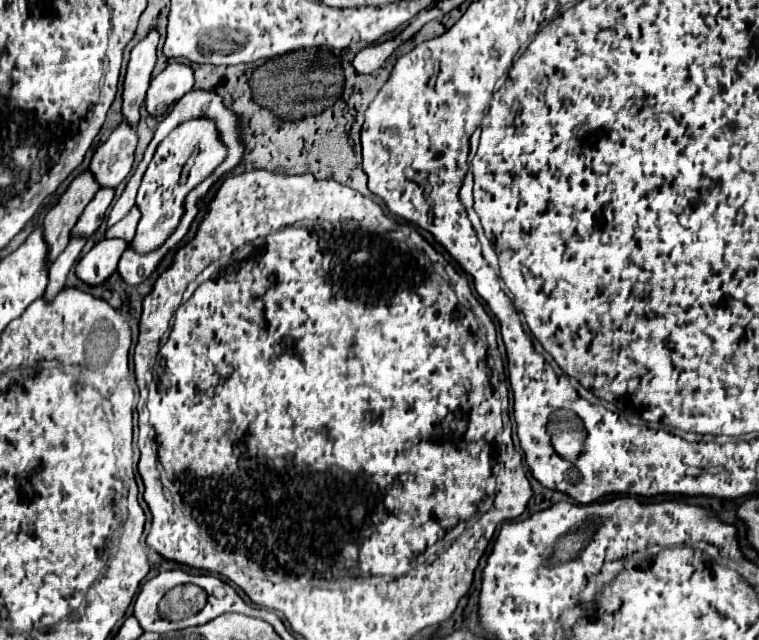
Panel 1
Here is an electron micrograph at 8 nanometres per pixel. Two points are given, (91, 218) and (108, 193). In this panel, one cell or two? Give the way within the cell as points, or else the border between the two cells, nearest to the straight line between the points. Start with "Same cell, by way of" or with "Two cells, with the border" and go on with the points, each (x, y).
Same cell, by way of (100, 206)

